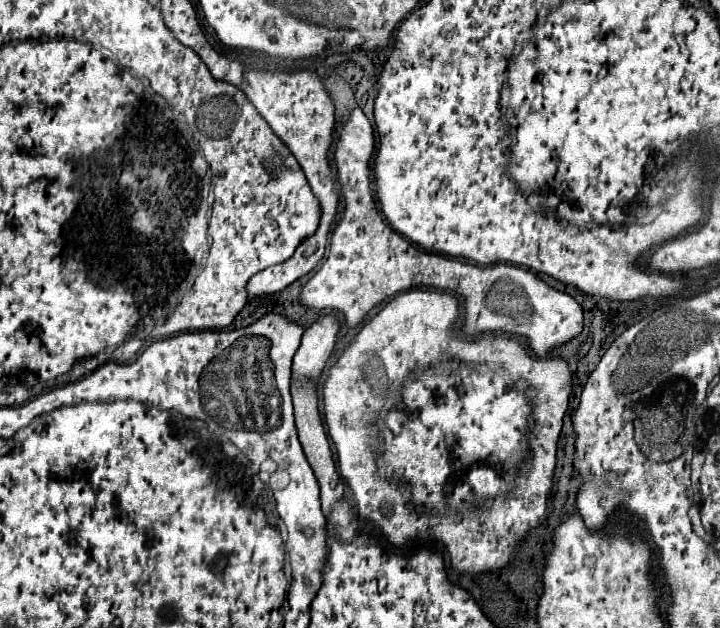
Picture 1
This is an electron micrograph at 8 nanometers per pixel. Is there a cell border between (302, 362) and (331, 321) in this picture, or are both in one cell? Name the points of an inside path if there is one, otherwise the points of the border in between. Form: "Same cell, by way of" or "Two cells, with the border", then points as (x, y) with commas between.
Same cell, by way of (306, 365), (319, 350)

